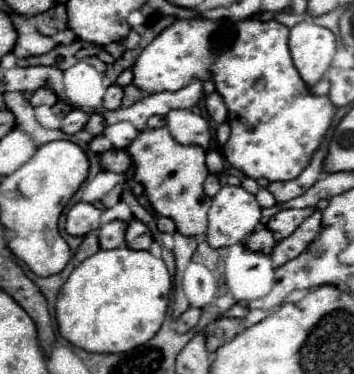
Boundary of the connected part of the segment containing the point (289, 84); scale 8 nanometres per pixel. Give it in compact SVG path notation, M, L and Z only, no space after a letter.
M257 17L251 19L177 19L173 25L163 29L137 57L133 65L133 83L145 93L159 91L179 91L191 83L191 79L207 81L211 79L217 87L217 93L223 97L229 109L229 127L231 137L223 147L225 159L247 177L259 179L265 177L269 181L291 181L301 175L301 171L309 165L313 153L323 143L331 121L337 113L337 107L331 103L329 95L313 95L311 89L303 83L299 71L293 65L289 53L289 27L271 19L261 21Z

